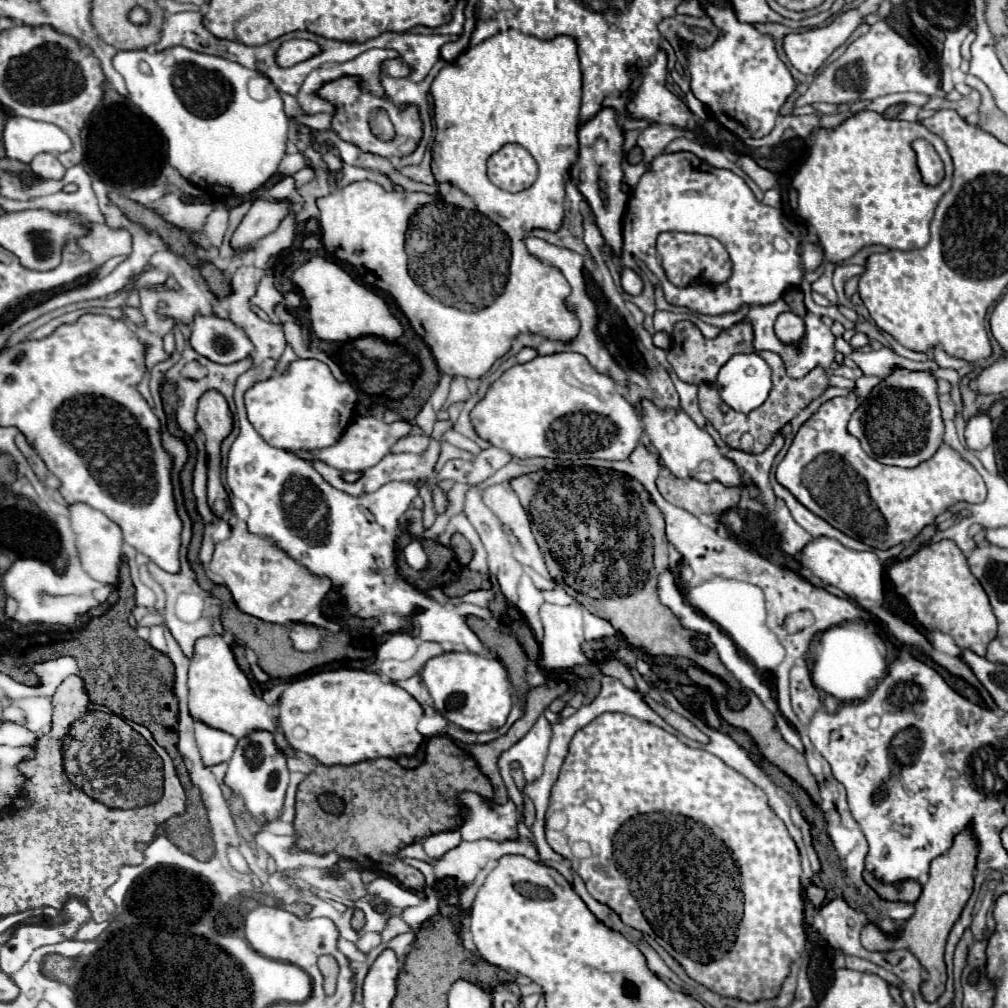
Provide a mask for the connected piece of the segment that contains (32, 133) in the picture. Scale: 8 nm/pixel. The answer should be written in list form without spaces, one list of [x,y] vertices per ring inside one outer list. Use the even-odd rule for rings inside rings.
[[[9,118],[3,132],[3,144],[9,158],[31,164],[37,154],[61,154],[71,148],[69,136],[55,124],[31,118]]]

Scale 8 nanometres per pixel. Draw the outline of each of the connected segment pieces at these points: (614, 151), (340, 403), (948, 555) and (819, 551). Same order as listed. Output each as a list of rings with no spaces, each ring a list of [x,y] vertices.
[[[603,108],[593,120],[589,120],[579,130],[579,160],[571,168],[571,178],[577,184],[579,192],[591,206],[595,216],[595,224],[605,238],[605,244],[611,248],[615,256],[621,256],[623,238],[621,238],[621,218],[627,206],[627,194],[623,192],[623,132],[617,126],[615,112],[611,108]]]
[[[295,360],[283,374],[257,382],[245,392],[251,426],[267,444],[287,450],[315,450],[335,444],[353,422],[355,402],[357,390],[349,382],[339,384],[319,360]]]
[[[953,540],[925,544],[911,558],[893,564],[887,574],[893,592],[905,602],[917,623],[927,632],[939,630],[949,634],[959,648],[985,656],[987,644],[997,634],[997,620],[985,590],[971,574],[965,554]]]
[[[819,536],[819,538],[813,538],[801,550],[801,562],[827,586],[837,586],[851,598],[883,602],[883,566],[875,556],[875,552],[857,552],[857,550],[845,548],[841,542],[833,538]]]

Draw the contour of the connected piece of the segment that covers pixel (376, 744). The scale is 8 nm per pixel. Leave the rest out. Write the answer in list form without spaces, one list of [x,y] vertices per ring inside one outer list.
[[[347,668],[319,672],[291,682],[283,690],[279,704],[279,724],[289,746],[297,752],[313,756],[325,766],[351,766],[375,758],[397,760],[399,756],[413,756],[419,744],[423,742],[423,736],[417,732],[417,722],[421,720],[421,716],[423,710],[417,700],[397,684],[383,680],[379,674]]]

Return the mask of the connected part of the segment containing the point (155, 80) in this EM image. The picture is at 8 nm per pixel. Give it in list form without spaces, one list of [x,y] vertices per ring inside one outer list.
[[[169,48],[155,54],[149,54],[147,50],[119,52],[113,66],[127,82],[129,100],[165,134],[167,162],[193,186],[217,196],[245,196],[261,188],[277,172],[285,154],[289,118],[275,86],[271,86],[271,96],[265,102],[257,102],[247,94],[247,82],[251,76],[257,76],[255,70],[189,48]]]

